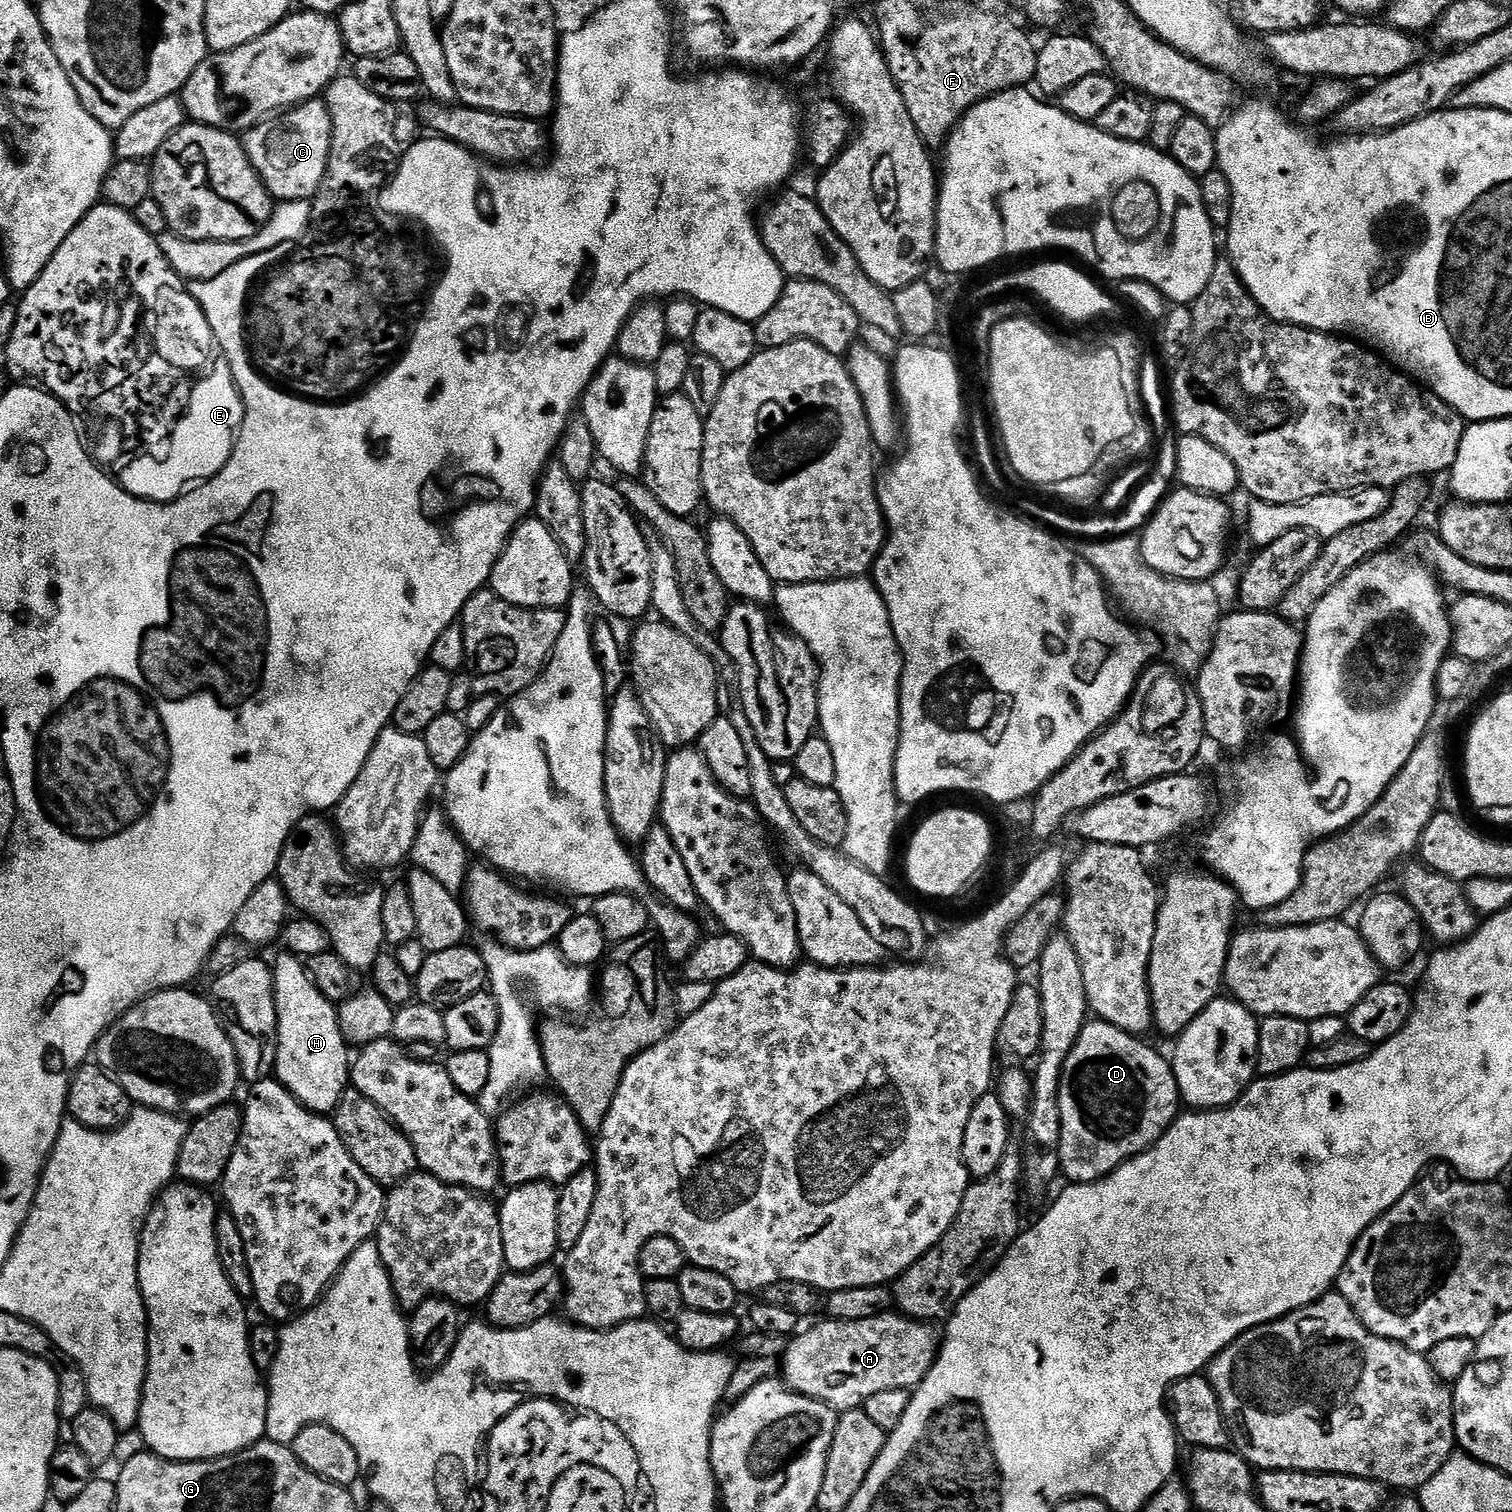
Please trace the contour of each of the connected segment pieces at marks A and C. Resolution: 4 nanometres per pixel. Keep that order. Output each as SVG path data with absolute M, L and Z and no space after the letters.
M892 1310L882 1316L862 1318L862 1322L842 1322L827 1318L821 1320L821 1324L806 1329L804 1333L801 1331L787 1341L782 1353L782 1380L792 1391L821 1400L823 1404L840 1412L863 1408L866 1398L879 1394L881 1390L916 1389L932 1369L932 1363L936 1361L936 1353L940 1351L942 1343L941 1337L936 1337L936 1332L932 1329L935 1327Z
M317 98L289 108L260 124L255 124L249 132L243 133L242 143L254 170L262 178L266 190L273 201L286 200L311 201L320 191L324 177L328 175L328 159L332 149L332 119L327 103Z

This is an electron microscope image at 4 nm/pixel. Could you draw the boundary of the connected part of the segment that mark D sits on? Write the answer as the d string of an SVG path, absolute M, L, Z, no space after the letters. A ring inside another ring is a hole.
M1099 1018L1089 1019L1082 1034L1078 1034L1070 1056L1062 1066L1058 1090L1058 1110L1062 1110L1060 1171L1065 1181L1073 1184L1096 1183L1156 1144L1176 1117L1181 1115L1180 1091L1169 1057L1155 1052L1140 1040L1143 1039L1139 1035Z

